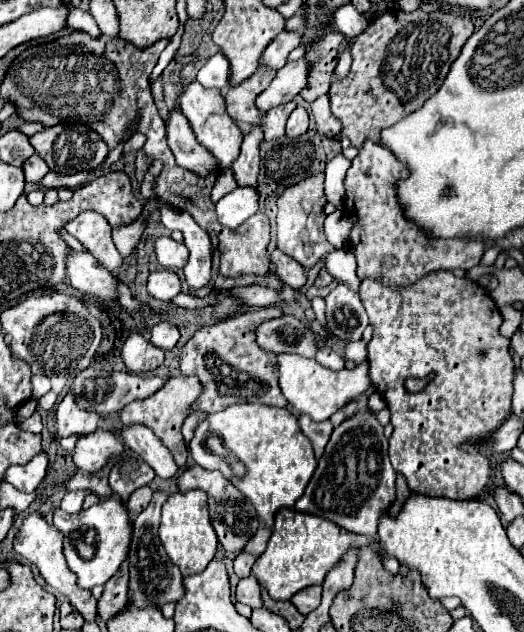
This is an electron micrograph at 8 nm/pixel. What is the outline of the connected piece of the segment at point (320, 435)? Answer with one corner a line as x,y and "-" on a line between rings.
302,414
302,416
298,416
298,424
300,424
304,436
312,442
314,454
320,458
322,452
324,452
324,446
326,446
326,442
328,442
328,438
330,438
330,434
332,434
332,424
330,424
330,420
324,420
322,424
316,424
316,422
312,422
310,416
304,416
304,414

